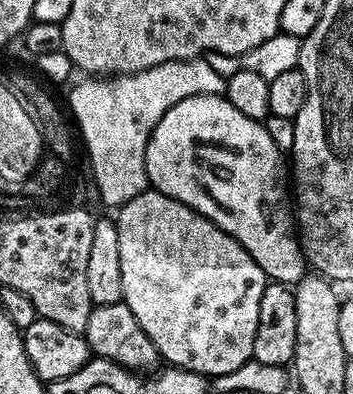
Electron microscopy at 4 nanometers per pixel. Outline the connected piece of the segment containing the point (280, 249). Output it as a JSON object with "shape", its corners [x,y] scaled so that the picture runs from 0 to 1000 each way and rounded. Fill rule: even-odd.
{"shape":[[[569,241],[567,246],[513,251],[513,261],[501,261],[479,282],[467,282],[467,292],[445,312],[439,330],[428,335],[428,350],[416,365],[416,457],[425,477],[448,480],[473,500],[501,505],[516,520],[533,520],[538,530],[592,553],[615,576],[626,576],[626,586],[637,586],[652,602],[671,607],[671,617],[683,617],[683,627],[694,627],[694,637],[705,637],[705,647],[717,647],[717,657],[745,680],[748,693],[768,713],[793,713],[802,723],[833,728],[873,690],[875,675],[850,635],[841,581],[830,569],[830,510],[819,497],[819,439],[816,431],[813,439],[802,431],[807,388],[805,381],[802,388],[790,381],[788,363],[768,350],[756,322],[748,310],[705,302],[705,292],[683,292],[683,282],[671,282],[671,272],[660,272],[660,261],[649,261],[640,244],[632,241],[618,246]]]}

